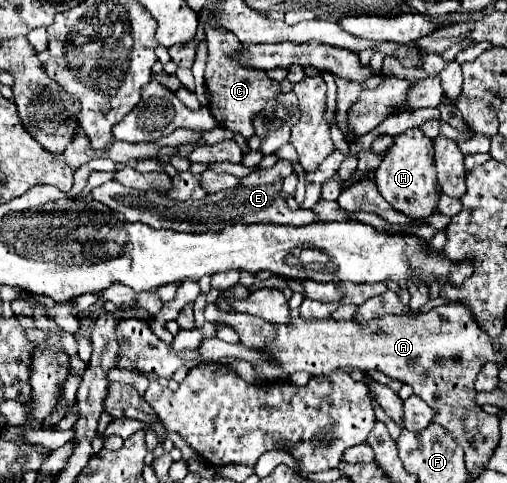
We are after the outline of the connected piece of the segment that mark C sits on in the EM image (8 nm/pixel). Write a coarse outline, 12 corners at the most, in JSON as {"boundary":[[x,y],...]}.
{"boundary":[[207,30],[205,86],[221,128],[249,140],[253,120],[281,92],[243,68],[243,44]]}

